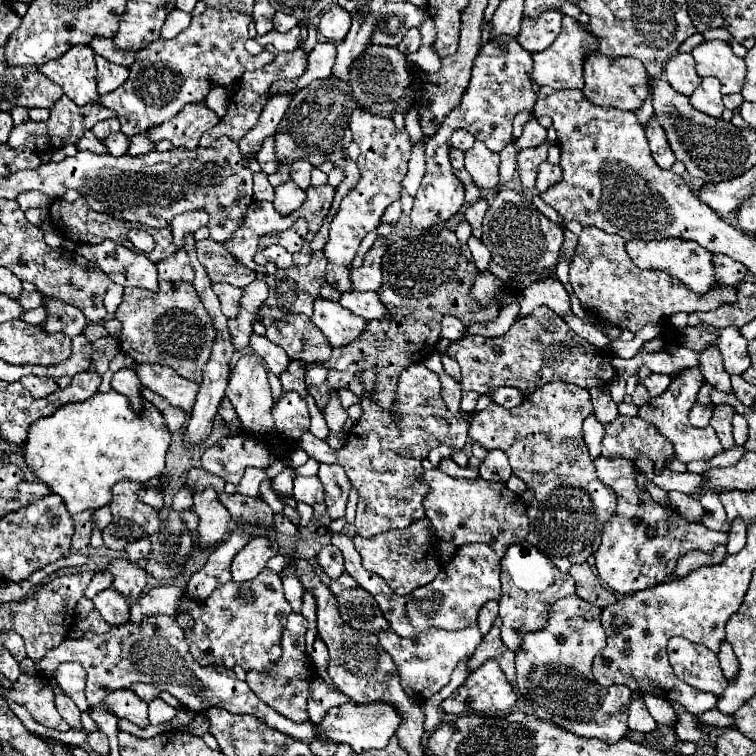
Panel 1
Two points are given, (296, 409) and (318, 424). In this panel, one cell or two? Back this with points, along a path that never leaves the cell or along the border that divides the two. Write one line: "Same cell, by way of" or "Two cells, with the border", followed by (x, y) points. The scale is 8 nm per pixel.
Two cells, with the border (304, 398), (306, 400), (306, 403), (308, 404), (308, 411), (311, 417), (309, 431)

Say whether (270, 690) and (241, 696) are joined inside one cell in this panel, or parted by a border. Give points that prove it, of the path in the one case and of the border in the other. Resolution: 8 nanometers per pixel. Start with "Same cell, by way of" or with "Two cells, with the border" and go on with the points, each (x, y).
Two cells, with the border (245, 681), (250, 686), (250, 689), (266, 705), (273, 707), (280, 715), (296, 723), (303, 723), (309, 720)

